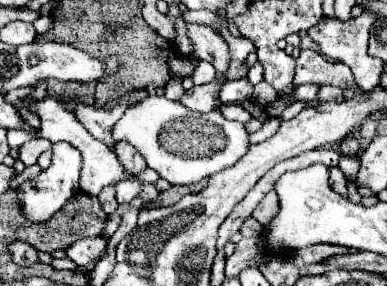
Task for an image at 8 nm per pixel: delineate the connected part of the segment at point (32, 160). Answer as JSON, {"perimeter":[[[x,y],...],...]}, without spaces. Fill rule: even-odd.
{"perimeter":[[[28,140],[18,148],[18,160],[22,160],[24,166],[32,166],[36,164],[36,158],[51,147],[52,143],[48,140]]]}

